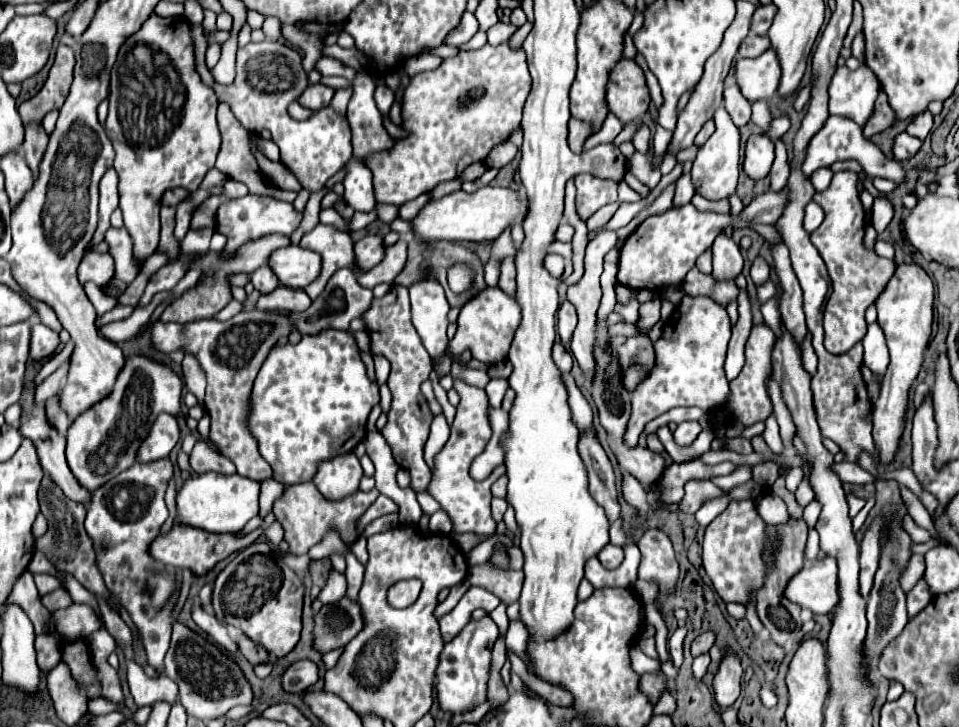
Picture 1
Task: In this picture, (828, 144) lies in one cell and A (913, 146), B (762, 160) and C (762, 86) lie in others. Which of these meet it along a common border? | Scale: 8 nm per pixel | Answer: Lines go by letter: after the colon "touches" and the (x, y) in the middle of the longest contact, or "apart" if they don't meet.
A: touches (899, 161)
B: apart
C: apart

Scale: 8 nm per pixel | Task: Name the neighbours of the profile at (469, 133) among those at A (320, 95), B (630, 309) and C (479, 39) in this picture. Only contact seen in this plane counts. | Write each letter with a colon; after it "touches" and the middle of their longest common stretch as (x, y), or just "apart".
A: apart
B: apart
C: touches (473, 49)

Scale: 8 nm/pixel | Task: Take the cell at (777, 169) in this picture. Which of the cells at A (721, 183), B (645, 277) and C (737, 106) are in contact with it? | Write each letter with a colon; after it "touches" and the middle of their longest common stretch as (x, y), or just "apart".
A: apart
B: touches (776, 191)
C: apart

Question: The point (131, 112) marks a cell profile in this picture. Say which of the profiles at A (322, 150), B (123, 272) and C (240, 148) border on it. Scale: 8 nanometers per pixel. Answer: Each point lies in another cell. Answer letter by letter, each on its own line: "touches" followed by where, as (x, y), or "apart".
A: touches (215, 94)
B: touches (132, 244)
C: touches (218, 132)

